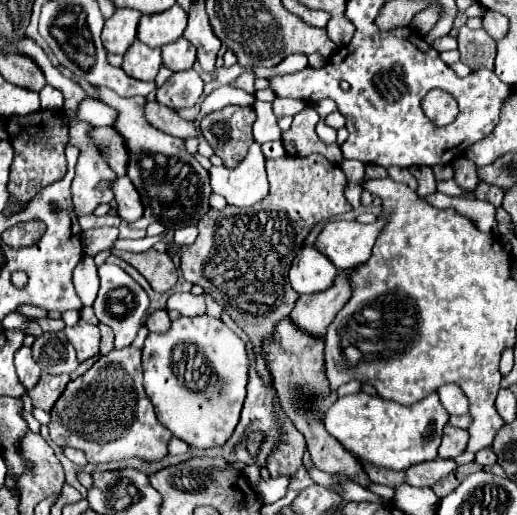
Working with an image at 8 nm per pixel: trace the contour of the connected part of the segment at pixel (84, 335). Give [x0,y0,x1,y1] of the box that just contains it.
[62,320,100,362]

